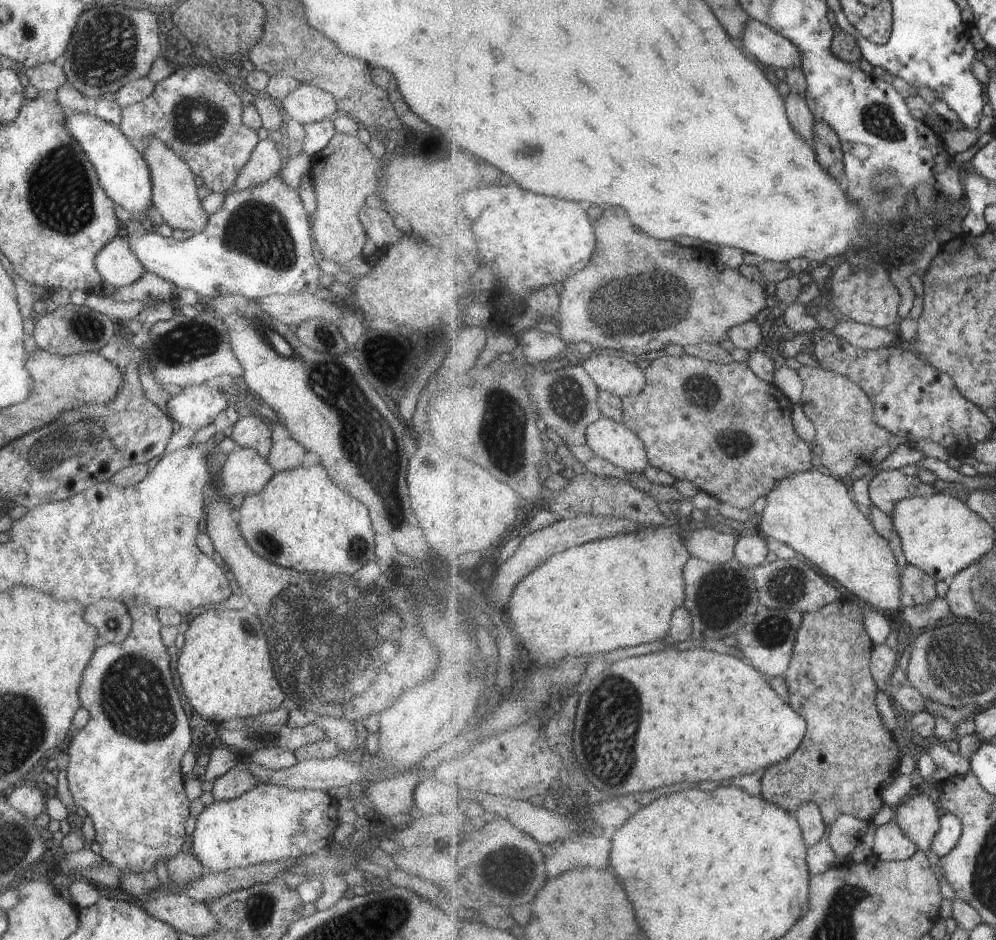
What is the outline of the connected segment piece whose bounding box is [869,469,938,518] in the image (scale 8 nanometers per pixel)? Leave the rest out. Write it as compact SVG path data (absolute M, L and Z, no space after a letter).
M899 469L874 473L875 480L871 480L870 500L877 508L886 512L892 518L895 505L903 499L923 494L931 496L937 493L935 484L927 485L916 476L904 476Z

